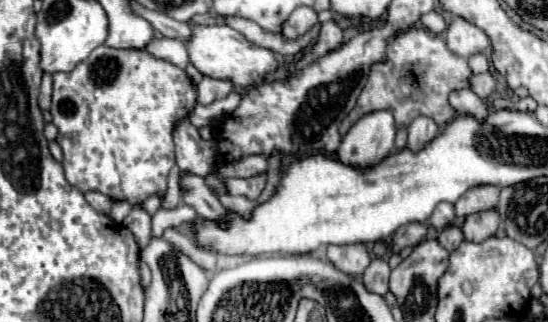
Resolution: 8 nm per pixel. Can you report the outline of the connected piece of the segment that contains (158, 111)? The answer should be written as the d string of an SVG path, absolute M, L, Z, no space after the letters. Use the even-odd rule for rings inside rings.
M107 45L97 47L71 73L53 75L51 115L59 131L57 143L65 155L63 169L67 181L83 193L101 191L113 201L125 199L129 203L141 203L149 195L165 195L167 175L175 165L171 133L177 121L187 117L195 105L197 89L179 67L155 59L147 51L111 49Z

